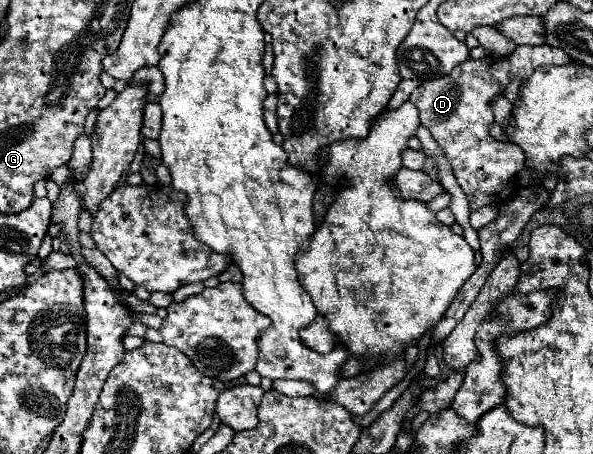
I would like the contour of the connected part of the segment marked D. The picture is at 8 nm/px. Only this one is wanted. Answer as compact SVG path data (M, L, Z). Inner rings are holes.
M517 46L515 52L505 58L469 58L453 68L449 76L425 80L413 90L411 102L419 108L421 124L431 130L433 138L443 148L459 186L469 198L471 210L503 204L517 186L515 176L525 168L523 150L507 142L497 142L489 132L495 122L493 100L505 92L513 78L525 82L543 64L563 66L571 62L567 52L553 46Z

